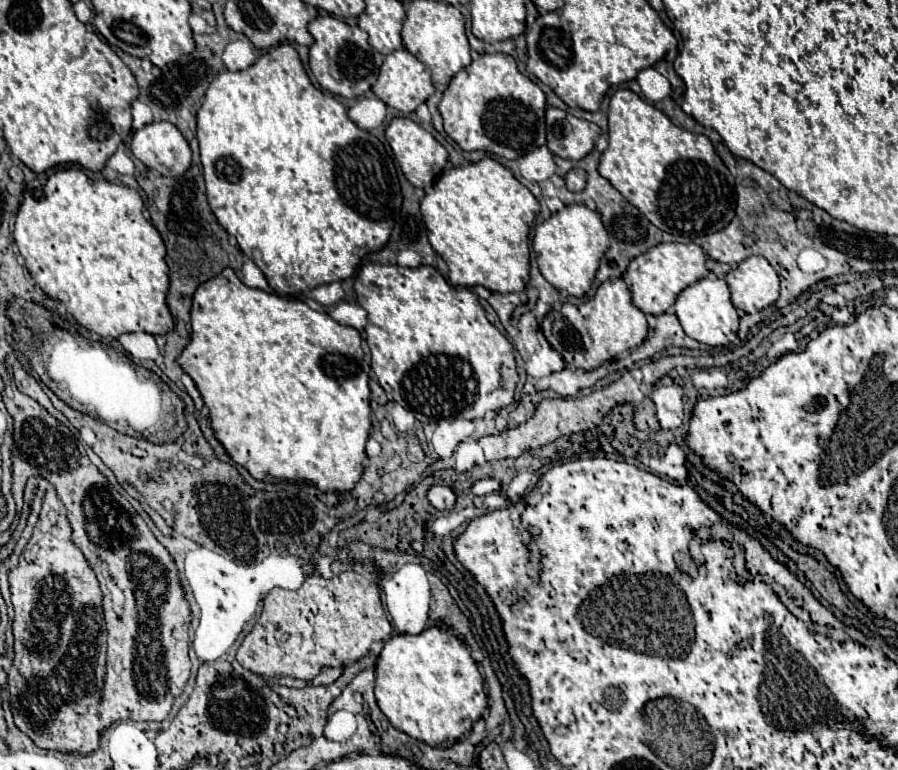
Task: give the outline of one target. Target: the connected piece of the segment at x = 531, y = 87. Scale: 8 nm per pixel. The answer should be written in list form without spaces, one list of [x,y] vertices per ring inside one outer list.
[[[481,54],[467,68],[453,76],[439,102],[445,132],[461,146],[461,150],[483,150],[507,160],[515,160],[545,144],[545,94],[541,88],[517,70],[517,64],[507,54]]]

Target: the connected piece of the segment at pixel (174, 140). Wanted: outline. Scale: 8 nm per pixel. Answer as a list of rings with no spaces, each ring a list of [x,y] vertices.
[[[151,122],[137,130],[131,140],[131,150],[147,168],[155,168],[161,176],[181,176],[191,166],[191,148],[179,128],[171,122]]]

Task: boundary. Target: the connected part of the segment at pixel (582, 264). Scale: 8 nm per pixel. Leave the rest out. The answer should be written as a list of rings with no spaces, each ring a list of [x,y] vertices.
[[[579,204],[565,206],[565,210],[555,212],[549,220],[535,228],[533,250],[537,254],[539,272],[557,290],[565,290],[575,298],[585,296],[585,292],[589,290],[607,248],[609,234],[601,224],[599,214],[589,210],[587,206]]]

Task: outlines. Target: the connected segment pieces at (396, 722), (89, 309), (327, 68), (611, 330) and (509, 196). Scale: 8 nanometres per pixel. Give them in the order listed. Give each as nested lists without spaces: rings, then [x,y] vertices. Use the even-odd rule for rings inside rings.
[[[429,626],[417,636],[399,634],[385,642],[377,658],[375,698],[397,730],[433,748],[451,748],[487,708],[477,662],[449,630],[439,626]]]
[[[77,168],[57,170],[55,174],[51,174],[47,178],[35,178],[31,182],[27,182],[27,186],[23,190],[23,204],[19,206],[19,212],[17,212],[13,238],[19,246],[19,252],[25,260],[25,266],[27,266],[29,274],[35,278],[37,286],[49,298],[63,302],[67,312],[73,314],[81,326],[85,326],[87,330],[99,334],[101,338],[107,338],[107,336],[117,338],[125,332],[147,332],[147,334],[157,336],[157,334],[167,334],[175,328],[173,316],[171,316],[169,306],[165,302],[165,296],[167,296],[167,290],[169,290],[169,268],[167,268],[167,262],[165,262],[165,244],[163,244],[161,234],[157,232],[157,228],[143,216],[143,200],[141,200],[137,190],[127,188],[127,186],[117,186],[117,184],[111,184],[107,180],[91,180],[91,178],[85,176],[83,170],[77,170]]]
[[[327,14],[317,16],[309,24],[309,32],[315,38],[315,44],[309,48],[309,68],[323,90],[341,98],[357,98],[377,82],[383,56],[369,46],[367,34],[359,30],[359,26],[349,26]]]
[[[607,280],[597,288],[597,294],[583,304],[563,304],[559,310],[551,310],[541,324],[541,332],[547,342],[565,358],[567,364],[581,370],[595,370],[605,360],[639,346],[647,336],[645,314],[633,304],[631,288],[621,280]]]
[[[493,158],[465,164],[443,172],[431,194],[421,202],[421,214],[429,230],[433,250],[449,266],[449,282],[453,286],[485,286],[491,292],[521,292],[529,282],[529,228],[539,212],[539,202],[509,168]]]

